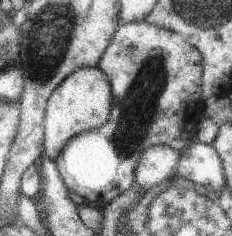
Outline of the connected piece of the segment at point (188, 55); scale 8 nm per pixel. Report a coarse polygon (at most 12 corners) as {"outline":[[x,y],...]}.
{"outline":[[120,23],[98,67],[106,125],[70,139],[58,171],[102,206],[154,145],[190,145],[202,53]]}

